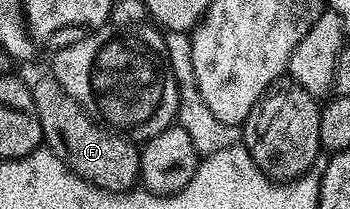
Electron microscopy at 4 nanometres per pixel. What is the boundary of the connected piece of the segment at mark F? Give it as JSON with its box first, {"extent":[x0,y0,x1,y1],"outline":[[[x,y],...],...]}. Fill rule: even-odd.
{"extent":[32,74,140,192],"outline":[[[46,74],[43,80],[33,81],[32,91],[45,147],[55,152],[80,178],[109,192],[129,192],[139,183],[140,152],[131,141],[87,116],[53,75]]]}

